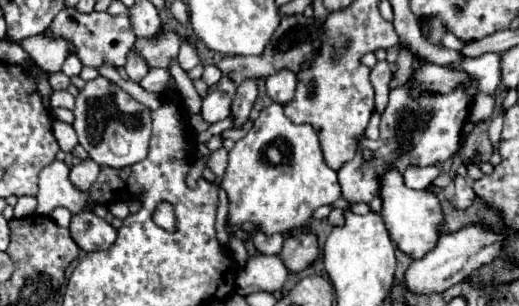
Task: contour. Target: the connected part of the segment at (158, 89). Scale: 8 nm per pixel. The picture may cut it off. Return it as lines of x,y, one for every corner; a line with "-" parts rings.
152,68
152,70
149,70
148,74
146,74
146,78
140,82
140,86
142,86
144,90
156,92
156,94
168,92
170,84
172,84
171,74
168,70
162,68

